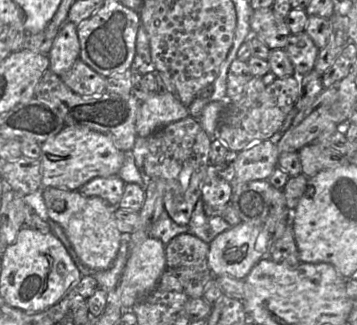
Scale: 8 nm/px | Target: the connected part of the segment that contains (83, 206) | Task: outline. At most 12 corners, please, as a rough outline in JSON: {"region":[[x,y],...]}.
{"region":[[44,188],[49,217],[81,262],[111,267],[122,235],[117,206]]}

